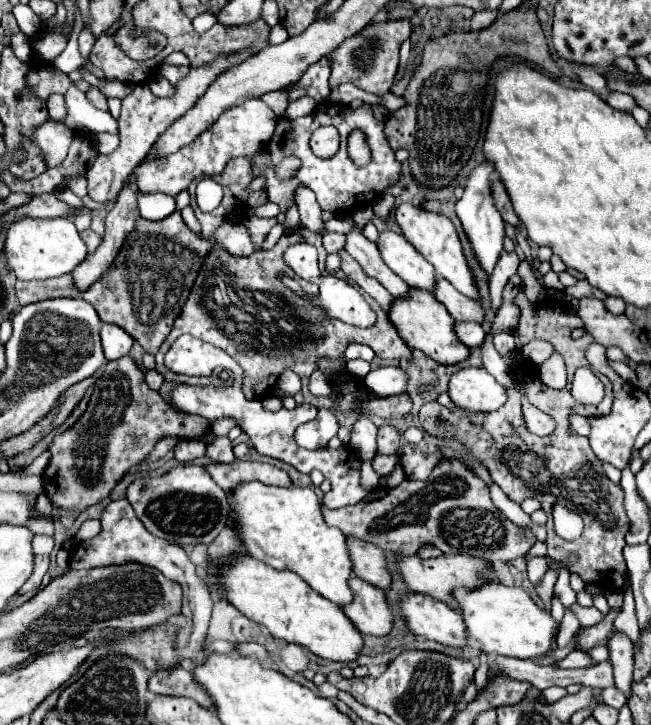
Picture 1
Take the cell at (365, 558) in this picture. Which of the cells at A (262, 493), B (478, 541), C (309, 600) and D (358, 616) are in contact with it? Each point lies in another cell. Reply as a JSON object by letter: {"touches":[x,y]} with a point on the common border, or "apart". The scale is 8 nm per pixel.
{"A":{"touches":[350,555]},"B":{"touches":[366,542]},"C":"apart","D":{"touches":[368,583]}}

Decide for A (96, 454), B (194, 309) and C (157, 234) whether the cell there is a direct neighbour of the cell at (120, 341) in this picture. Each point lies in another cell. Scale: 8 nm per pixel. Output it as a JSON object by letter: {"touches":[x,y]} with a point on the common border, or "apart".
{"A":{"touches":[119,358]},"B":"apart","C":{"touches":[122,328]}}

